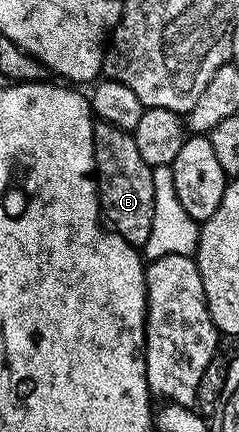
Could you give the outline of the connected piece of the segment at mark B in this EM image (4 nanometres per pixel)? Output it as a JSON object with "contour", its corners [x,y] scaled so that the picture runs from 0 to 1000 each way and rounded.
{"contour":[[[410,280],[393,289],[393,403],[410,435],[410,475],[439,523],[506,549],[548,572],[607,574],[619,539],[636,539],[636,502],[644,500],[644,398],[603,377],[586,352],[569,345],[556,310],[519,299],[485,299],[485,289]]]}

